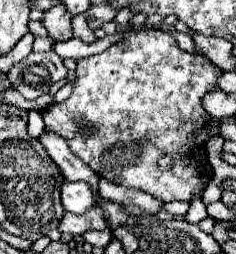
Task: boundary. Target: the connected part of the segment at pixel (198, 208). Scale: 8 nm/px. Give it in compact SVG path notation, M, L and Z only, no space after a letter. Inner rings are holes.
M203 191L195 195L195 199L191 201L191 207L189 207L187 215L185 215L185 219L187 219L189 223L195 223L195 225L197 225L201 219L207 217L207 209L205 209L205 205L203 205L203 201L201 201L202 193Z

